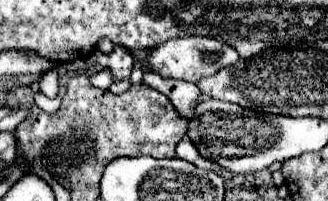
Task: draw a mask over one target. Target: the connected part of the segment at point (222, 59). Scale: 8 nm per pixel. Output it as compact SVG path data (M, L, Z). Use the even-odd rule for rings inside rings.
M181 37L181 39L171 39L171 41L165 41L163 45L153 47L147 55L147 69L155 71L167 79L181 79L181 81L197 83L201 77L211 77L219 69L223 69L227 65L235 65L235 61L239 61L239 55L235 53L235 49L217 39Z

